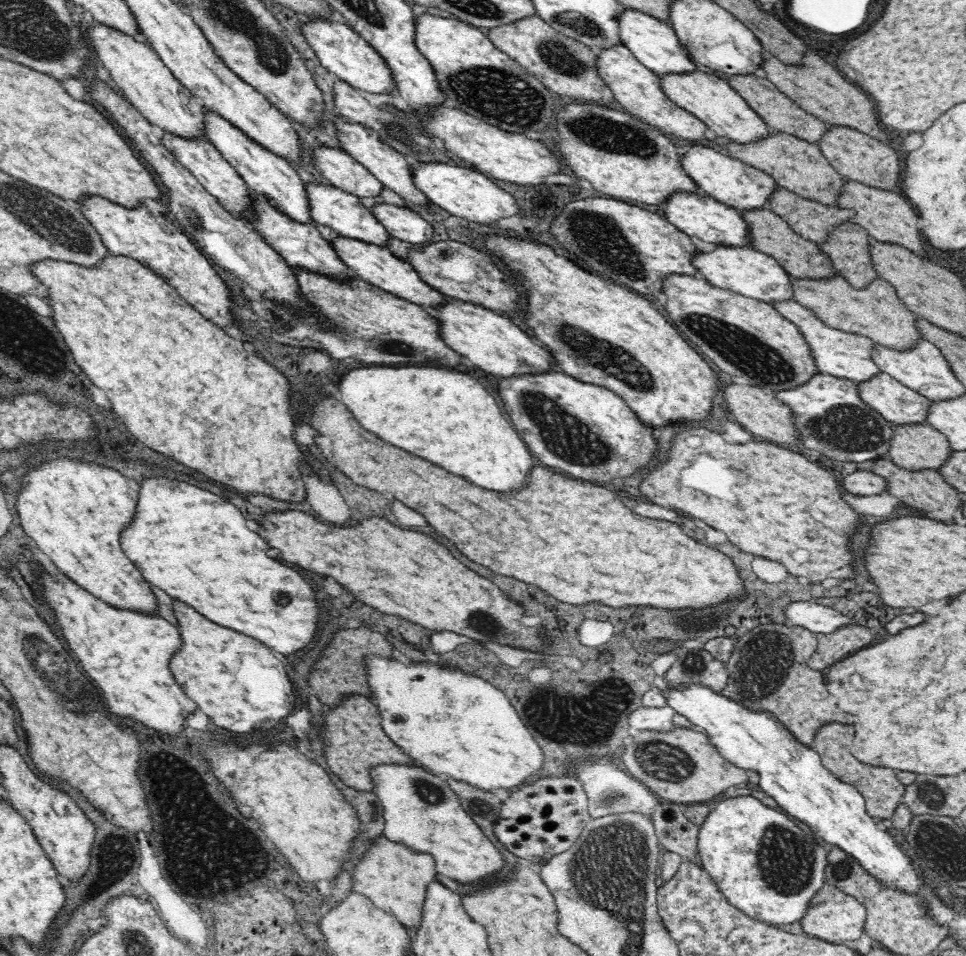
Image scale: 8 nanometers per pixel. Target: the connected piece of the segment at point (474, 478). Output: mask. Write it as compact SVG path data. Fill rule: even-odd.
M356 368L340 380L340 401L382 440L430 460L452 474L498 492L526 484L534 466L526 444L502 416L498 402L470 374L446 368Z

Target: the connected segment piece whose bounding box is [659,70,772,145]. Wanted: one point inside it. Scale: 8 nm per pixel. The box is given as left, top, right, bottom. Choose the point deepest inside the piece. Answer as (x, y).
(715, 102)

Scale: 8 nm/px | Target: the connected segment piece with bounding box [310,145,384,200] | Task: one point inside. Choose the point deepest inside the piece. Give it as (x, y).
(344, 172)

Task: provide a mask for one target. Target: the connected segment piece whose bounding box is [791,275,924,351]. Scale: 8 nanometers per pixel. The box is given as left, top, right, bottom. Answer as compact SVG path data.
M839 275L830 280L800 280L792 277L793 300L811 310L824 324L864 336L887 348L903 351L924 340L917 329L916 315L898 298L896 289L878 277L863 289L854 288Z

